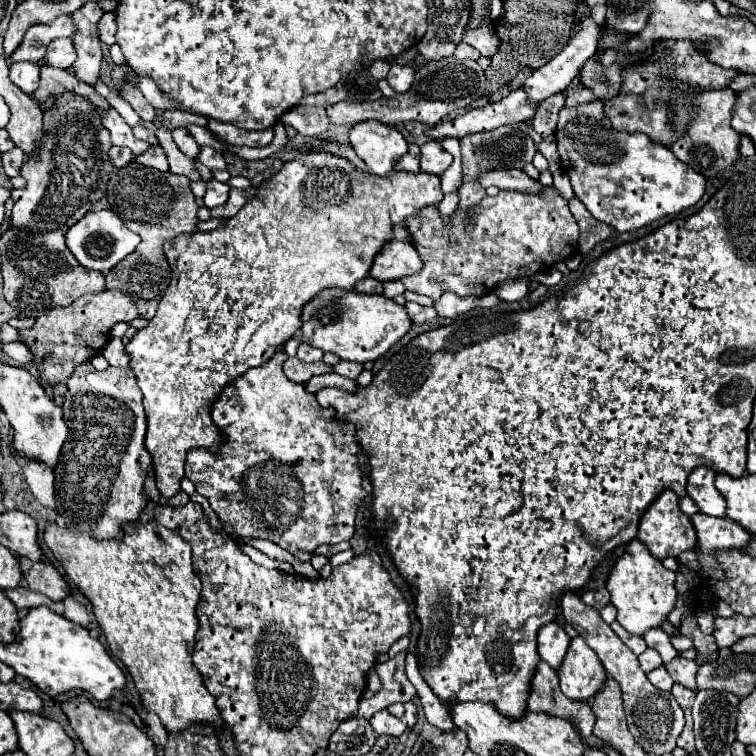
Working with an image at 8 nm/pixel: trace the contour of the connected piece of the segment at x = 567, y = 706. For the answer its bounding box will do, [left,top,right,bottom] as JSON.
[527,660,595,738]

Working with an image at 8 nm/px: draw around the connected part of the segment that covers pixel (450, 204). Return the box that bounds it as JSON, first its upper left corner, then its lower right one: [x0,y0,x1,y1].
[439,192,459,218]

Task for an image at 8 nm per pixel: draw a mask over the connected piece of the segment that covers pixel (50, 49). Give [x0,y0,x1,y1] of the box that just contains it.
[45,38,75,68]

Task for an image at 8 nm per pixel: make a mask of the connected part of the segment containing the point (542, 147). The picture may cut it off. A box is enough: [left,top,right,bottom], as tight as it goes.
[537,136,559,174]

